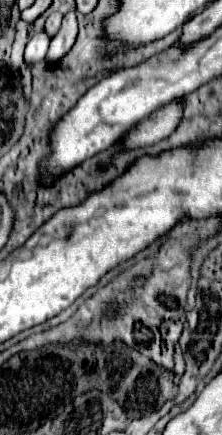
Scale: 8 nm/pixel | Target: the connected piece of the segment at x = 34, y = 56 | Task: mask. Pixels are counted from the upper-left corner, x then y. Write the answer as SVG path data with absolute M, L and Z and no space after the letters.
M45 32L35 34L35 36L29 40L27 48L25 48L25 56L23 56L23 58L25 58L25 64L31 66L31 64L43 60L47 48L49 48L49 38L47 38L47 34L45 34Z

